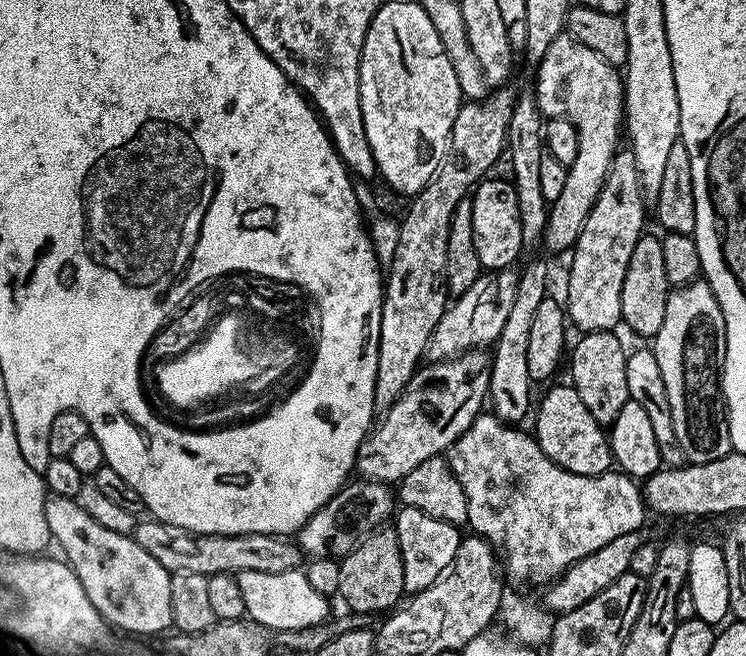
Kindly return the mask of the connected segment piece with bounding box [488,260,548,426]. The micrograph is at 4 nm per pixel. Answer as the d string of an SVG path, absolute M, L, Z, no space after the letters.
M536 260L533 264L528 264L520 272L518 282L518 294L514 294L514 306L510 314L506 317L506 326L502 326L502 334L496 340L492 357L492 373L488 383L488 400L490 401L491 411L506 424L513 426L521 423L520 419L528 412L528 399L532 396L534 381L530 378L530 370L526 370L526 349L530 343L530 326L534 323L534 313L538 311L538 302L546 298L544 287L548 284L548 268L542 261Z

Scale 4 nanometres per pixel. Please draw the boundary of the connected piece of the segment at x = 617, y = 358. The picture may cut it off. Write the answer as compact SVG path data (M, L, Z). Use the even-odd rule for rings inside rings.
M615 331L607 332L585 332L579 338L580 341L576 345L571 345L570 360L572 356L572 380L571 387L575 388L578 398L582 398L582 402L586 402L586 410L590 410L590 414L594 414L596 421L602 426L610 426L614 422L614 418L618 418L618 410L622 410L622 406L626 406L628 399L628 387L626 386L626 358L628 352L622 341L616 337Z

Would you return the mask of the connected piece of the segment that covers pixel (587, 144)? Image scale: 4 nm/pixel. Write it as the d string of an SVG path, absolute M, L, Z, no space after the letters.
M561 34L550 45L546 55L538 61L537 68L540 69L536 72L534 95L541 113L548 118L565 116L578 130L578 155L574 158L574 162L568 165L568 177L562 194L558 194L558 198L548 209L548 225L544 228L543 238L543 243L546 248L548 244L550 251L567 253L575 245L578 234L582 234L582 226L586 222L594 202L600 196L612 160L621 147L620 132L622 136L622 125L626 120L624 82L617 65L606 62L606 58L602 58L602 54L594 54L594 50L590 50L590 46L582 46L582 42L575 40L571 34Z

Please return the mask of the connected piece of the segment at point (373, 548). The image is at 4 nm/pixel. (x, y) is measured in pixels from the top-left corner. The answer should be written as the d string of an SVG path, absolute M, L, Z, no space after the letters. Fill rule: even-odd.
M385 526L371 532L356 545L356 549L340 560L342 575L338 581L339 599L349 604L356 614L384 612L395 609L405 595L402 578L402 550L395 527ZM388 608L388 609L387 609Z

